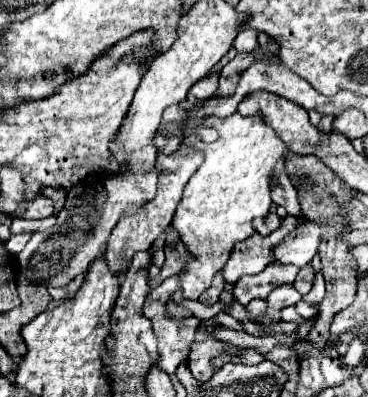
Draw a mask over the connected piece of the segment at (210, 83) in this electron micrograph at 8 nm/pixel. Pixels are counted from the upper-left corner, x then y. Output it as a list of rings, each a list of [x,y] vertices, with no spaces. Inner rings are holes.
[[[212,73],[212,75],[208,75],[208,77],[200,79],[200,81],[190,89],[190,93],[192,93],[192,97],[208,99],[210,95],[214,95],[216,85],[218,85],[218,73]]]

